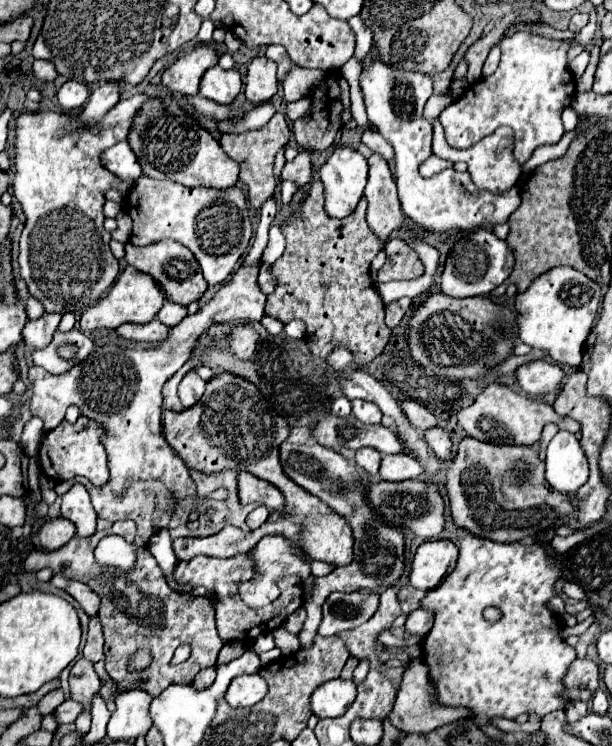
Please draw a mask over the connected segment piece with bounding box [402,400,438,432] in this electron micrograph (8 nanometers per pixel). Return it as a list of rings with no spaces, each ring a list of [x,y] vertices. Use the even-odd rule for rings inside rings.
[[[402,400],[402,410],[408,416],[408,420],[412,422],[412,426],[416,426],[416,428],[420,428],[424,432],[428,428],[432,428],[432,426],[438,424],[436,418],[434,418],[434,414],[430,410],[426,410],[424,406],[416,404],[414,400]]]

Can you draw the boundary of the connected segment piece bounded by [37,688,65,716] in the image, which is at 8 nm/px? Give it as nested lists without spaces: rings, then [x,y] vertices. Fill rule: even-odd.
[[[58,688],[52,692],[45,695],[38,703],[37,708],[42,716],[47,716],[51,714],[56,708],[65,700],[65,695],[61,688]]]

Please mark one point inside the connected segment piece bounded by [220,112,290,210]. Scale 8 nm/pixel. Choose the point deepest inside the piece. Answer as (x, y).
(255, 150)

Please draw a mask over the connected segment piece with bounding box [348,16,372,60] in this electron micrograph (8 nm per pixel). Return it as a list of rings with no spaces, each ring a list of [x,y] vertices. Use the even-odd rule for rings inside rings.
[[[352,16],[348,20],[348,24],[350,24],[350,28],[356,34],[356,52],[354,52],[354,56],[360,58],[360,60],[364,60],[364,56],[372,48],[372,30],[366,28],[358,16]]]

